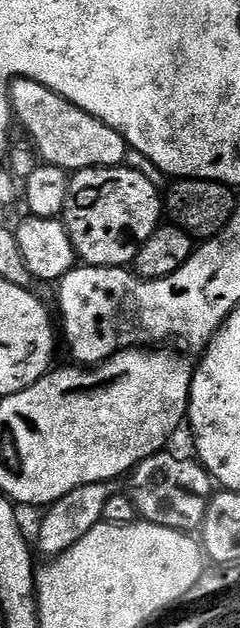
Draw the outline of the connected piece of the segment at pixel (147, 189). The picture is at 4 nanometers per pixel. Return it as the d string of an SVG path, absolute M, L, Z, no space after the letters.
M119 166L117 168L85 168L71 175L68 186L66 209L61 214L74 255L83 265L92 268L121 268L130 266L138 259L138 252L152 238L152 234L164 220L164 200L159 185L148 182L144 174Z

